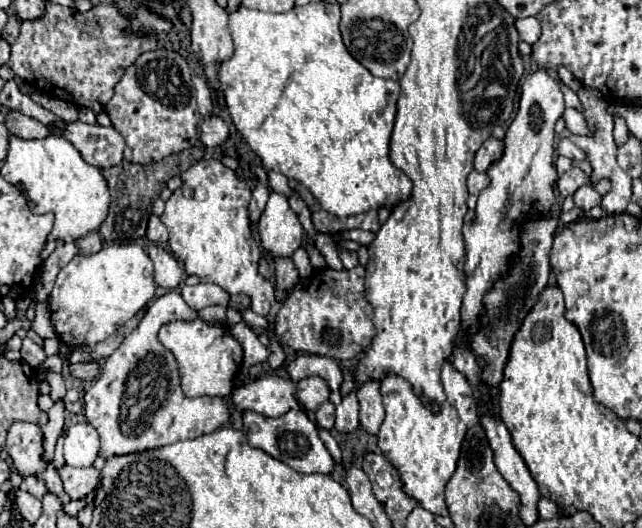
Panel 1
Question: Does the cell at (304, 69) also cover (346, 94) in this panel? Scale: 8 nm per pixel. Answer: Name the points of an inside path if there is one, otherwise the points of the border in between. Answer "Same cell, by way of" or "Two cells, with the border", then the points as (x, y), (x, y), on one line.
Same cell, by way of (344, 90)

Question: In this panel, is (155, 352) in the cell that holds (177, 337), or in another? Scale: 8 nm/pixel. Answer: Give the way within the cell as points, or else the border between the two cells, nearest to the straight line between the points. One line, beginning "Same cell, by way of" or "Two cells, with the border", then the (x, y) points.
Two cells, with the border (198, 318), (194, 321), (171, 321), (171, 323), (161, 327), (159, 331), (161, 343), (171, 350), (179, 364), (181, 387), (187, 397)

